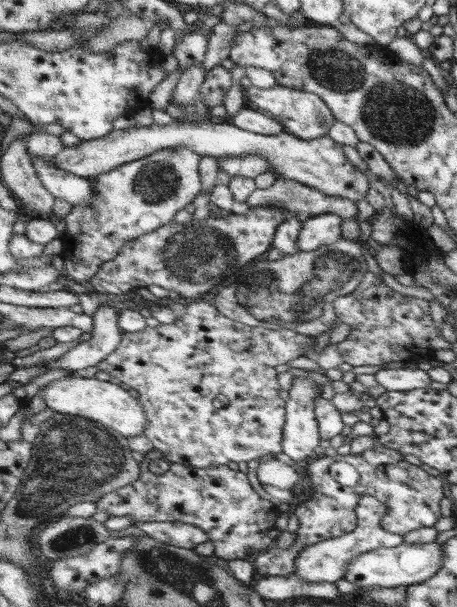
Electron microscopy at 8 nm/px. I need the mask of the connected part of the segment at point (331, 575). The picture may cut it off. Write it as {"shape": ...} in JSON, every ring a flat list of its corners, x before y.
{"shape":[[361,496,354,510,357,515,357,523,352,532,348,532,345,536,339,538,322,540,320,543,302,549,302,553,296,558,296,573,294,575,300,576,302,580,308,580,308,582,335,583,344,579,346,565,358,554,381,547,393,548,402,543,402,536,390,534,380,526,384,506,376,498]]}

